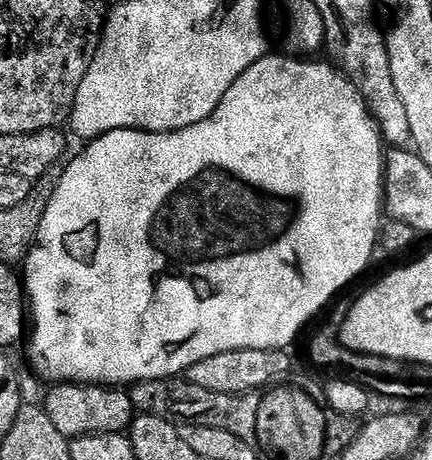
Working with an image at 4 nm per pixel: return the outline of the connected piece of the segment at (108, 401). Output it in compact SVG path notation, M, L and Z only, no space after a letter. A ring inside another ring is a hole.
M55 383L51 388L54 389L47 394L44 407L48 418L52 418L52 426L67 438L122 434L134 422L134 403L129 391L121 387Z

